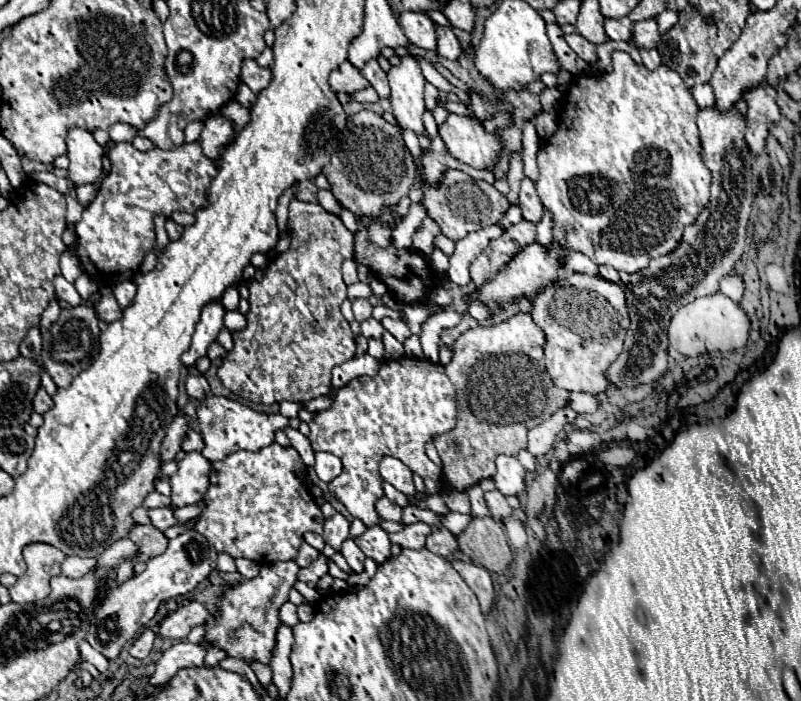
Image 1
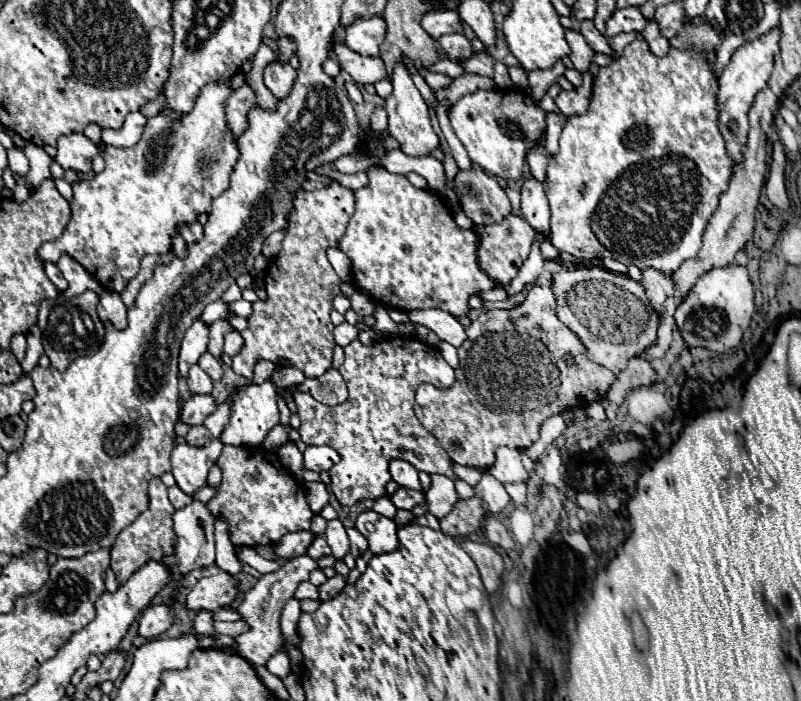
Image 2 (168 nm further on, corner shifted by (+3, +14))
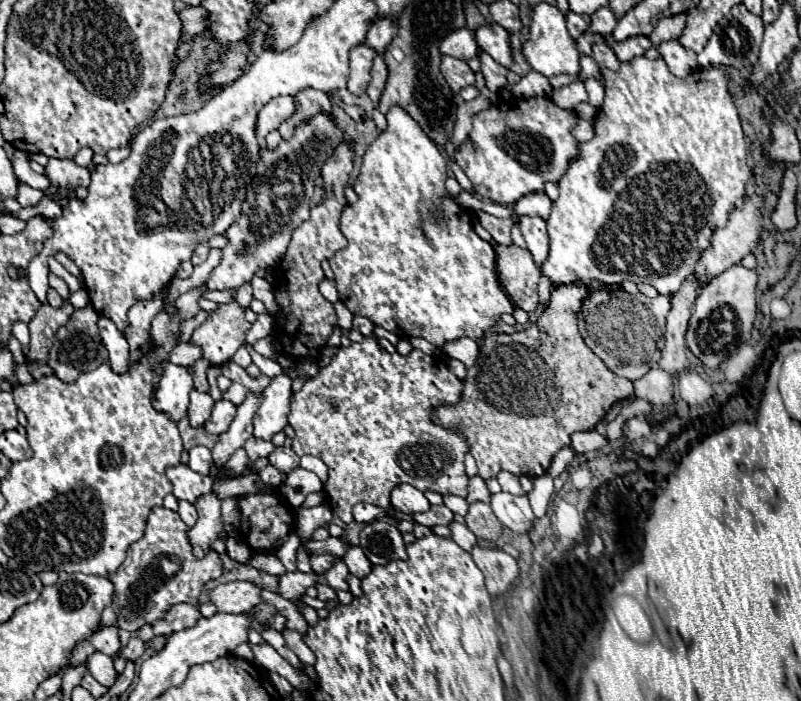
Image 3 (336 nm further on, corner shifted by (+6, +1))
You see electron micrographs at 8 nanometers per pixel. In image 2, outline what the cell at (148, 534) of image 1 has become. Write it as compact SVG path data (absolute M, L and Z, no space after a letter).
M153 479L149 483L149 501L149 511L141 513L135 525L125 527L111 549L111 569L119 585L123 585L123 581L127 581L127 577L131 577L143 565L147 565L147 561L161 561L163 557L167 557L167 553L175 553L177 539L171 521L173 505L167 499L167 487L161 483L161 479Z

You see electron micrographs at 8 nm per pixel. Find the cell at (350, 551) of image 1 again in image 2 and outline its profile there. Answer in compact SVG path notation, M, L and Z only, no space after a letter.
M347 529L347 535L349 535L349 541L351 541L351 555L353 555L353 557L365 555L367 549L369 549L367 539L365 539L357 529Z

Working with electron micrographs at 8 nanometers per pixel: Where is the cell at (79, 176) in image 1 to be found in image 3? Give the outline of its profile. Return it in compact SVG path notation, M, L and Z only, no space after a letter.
M50 158L46 164L46 176L52 180L52 186L58 186L58 188L78 188L78 186L90 184L88 168L76 164L72 158Z

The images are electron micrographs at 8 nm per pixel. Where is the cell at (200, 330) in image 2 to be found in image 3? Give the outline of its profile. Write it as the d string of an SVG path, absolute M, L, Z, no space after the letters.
M166 364L164 378L158 384L154 406L160 412L168 412L178 422L188 410L188 394L194 388L194 378L188 366Z

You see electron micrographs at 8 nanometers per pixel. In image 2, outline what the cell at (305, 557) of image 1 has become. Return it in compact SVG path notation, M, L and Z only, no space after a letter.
M323 535L315 537L315 541L311 543L311 547L309 547L307 555L309 555L311 559L315 559L315 561L317 561L319 557L325 557L325 555L331 555L331 549L329 549L329 545L327 545L327 541L325 541L325 537L323 537Z

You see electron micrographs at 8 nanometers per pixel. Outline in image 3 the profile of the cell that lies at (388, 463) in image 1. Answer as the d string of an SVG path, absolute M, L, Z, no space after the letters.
M398 484L392 490L392 506L404 514L414 514L414 512L424 512L430 508L430 502L424 498L420 490L416 490L410 484Z

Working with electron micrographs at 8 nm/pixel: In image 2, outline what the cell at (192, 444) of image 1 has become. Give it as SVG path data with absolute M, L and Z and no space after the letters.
M203 425L191 427L191 431L189 431L187 437L185 437L185 441L187 441L189 445L193 445L193 447L203 447L203 445L207 445L211 439L213 439L211 433L209 433Z

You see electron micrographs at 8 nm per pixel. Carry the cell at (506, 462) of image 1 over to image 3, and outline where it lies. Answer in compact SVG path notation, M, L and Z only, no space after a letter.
M500 472L498 474L498 482L500 482L500 486L502 486L502 490L504 492L510 492L510 494L524 494L524 490L522 490L522 484L520 484L520 478L516 476L516 474L512 474L512 472Z

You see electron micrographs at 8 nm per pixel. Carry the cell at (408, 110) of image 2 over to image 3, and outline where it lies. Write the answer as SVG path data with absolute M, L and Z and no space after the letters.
M398 104L388 110L386 120L386 130L376 136L364 154L362 170L354 184L358 202L346 206L340 218L340 230L348 246L330 258L340 300L352 314L366 316L372 324L400 338L420 336L434 346L462 336L478 340L498 322L502 312L514 310L512 300L496 278L494 248L472 230L470 214L446 198L446 160L420 124Z

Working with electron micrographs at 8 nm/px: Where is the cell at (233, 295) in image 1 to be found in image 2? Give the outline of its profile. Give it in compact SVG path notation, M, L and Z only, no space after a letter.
M217 299L203 309L203 313L199 315L199 321L203 321L207 327L211 327L215 321L219 321L223 317L227 317L227 303Z

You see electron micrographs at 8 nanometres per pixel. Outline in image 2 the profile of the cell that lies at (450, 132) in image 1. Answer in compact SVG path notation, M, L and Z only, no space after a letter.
M495 89L461 97L459 103L453 105L449 121L473 163L495 177L519 179L523 175L523 161L527 153L541 143L541 137L547 131L545 117L547 111L527 101L527 93L523 89Z

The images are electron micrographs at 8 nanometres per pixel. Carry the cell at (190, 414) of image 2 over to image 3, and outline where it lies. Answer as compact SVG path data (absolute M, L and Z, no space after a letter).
M218 400L218 402L214 402L212 416L210 416L210 420L204 424L204 430L206 430L208 434L218 436L218 434L222 434L224 430L228 430L228 426L230 426L230 422L232 422L234 416L236 416L236 406L234 406L232 402L228 402L228 400Z

